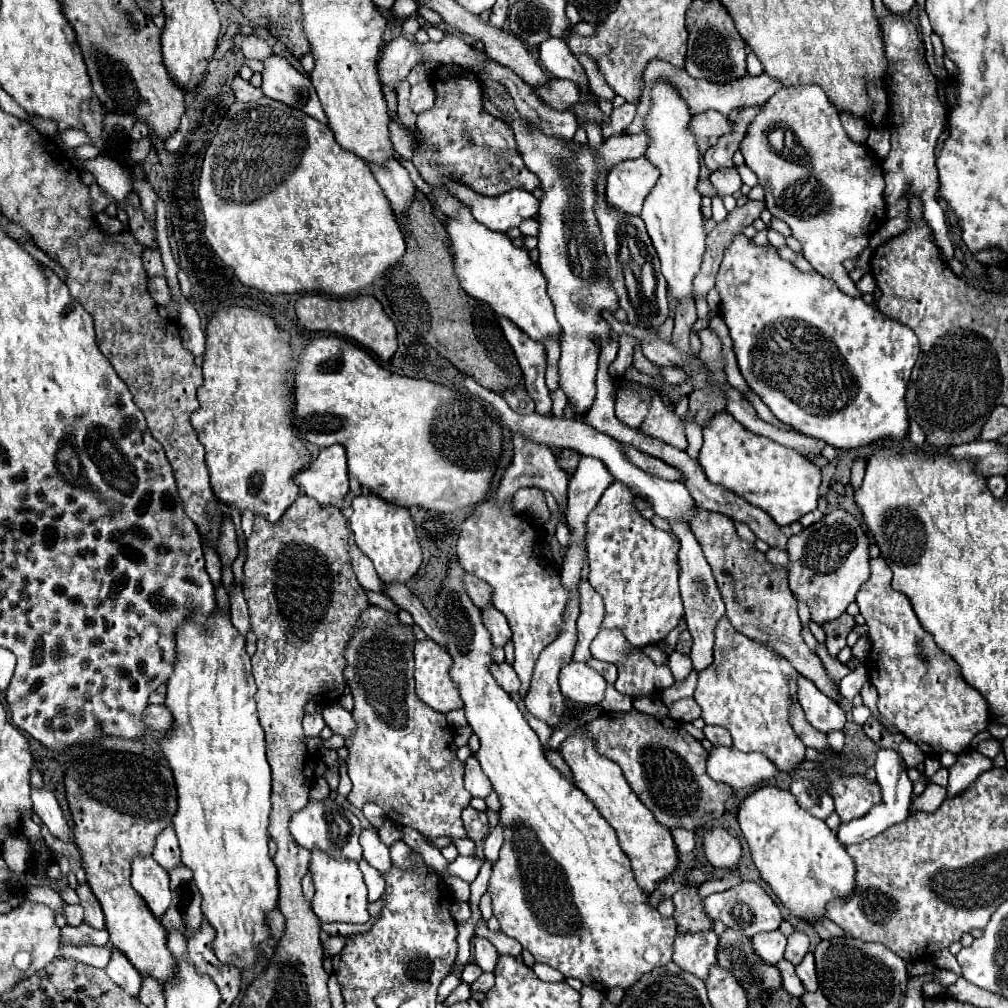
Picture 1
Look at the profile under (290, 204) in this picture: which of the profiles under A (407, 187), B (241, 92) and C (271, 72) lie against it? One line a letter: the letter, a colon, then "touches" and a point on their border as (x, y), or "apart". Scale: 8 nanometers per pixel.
A: touches (382, 191)
B: touches (249, 102)
C: touches (295, 108)

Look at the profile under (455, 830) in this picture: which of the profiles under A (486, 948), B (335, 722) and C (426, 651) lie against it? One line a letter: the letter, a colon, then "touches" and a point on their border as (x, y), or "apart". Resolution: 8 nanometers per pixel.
A: apart
B: touches (354, 723)
C: touches (415, 683)

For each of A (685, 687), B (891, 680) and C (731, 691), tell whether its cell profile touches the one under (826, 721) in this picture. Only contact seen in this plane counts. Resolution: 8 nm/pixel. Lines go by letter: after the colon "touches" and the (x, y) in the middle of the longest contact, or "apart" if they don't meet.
A: apart
B: apart
C: touches (796, 686)

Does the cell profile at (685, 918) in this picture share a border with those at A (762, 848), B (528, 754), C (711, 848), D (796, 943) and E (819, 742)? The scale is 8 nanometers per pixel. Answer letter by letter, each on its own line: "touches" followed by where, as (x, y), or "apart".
A: apart
B: touches (675, 924)
C: apart
D: apart
E: apart

